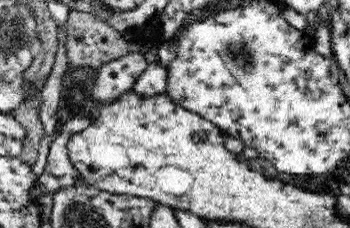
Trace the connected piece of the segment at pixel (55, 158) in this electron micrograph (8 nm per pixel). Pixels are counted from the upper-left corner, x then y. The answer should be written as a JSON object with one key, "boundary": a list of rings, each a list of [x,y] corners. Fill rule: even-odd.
{"boundary":[[[76,115],[76,119],[63,123],[59,135],[49,147],[44,171],[39,175],[39,179],[37,177],[34,179],[30,197],[37,200],[42,195],[52,193],[60,187],[74,186],[78,180],[81,180],[79,171],[67,156],[67,143],[68,139],[72,137],[72,133],[88,127],[89,121],[89,119],[85,119],[84,115]]]}

